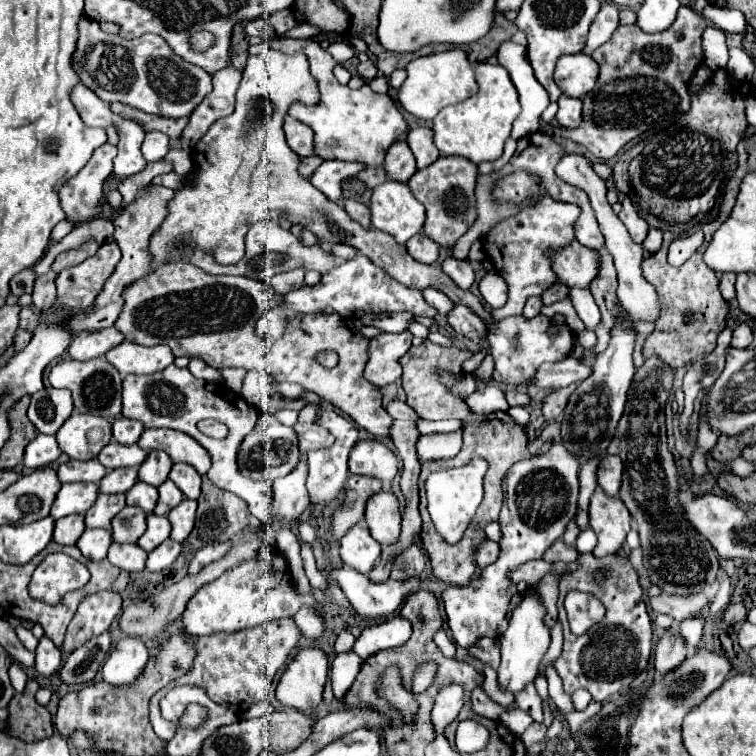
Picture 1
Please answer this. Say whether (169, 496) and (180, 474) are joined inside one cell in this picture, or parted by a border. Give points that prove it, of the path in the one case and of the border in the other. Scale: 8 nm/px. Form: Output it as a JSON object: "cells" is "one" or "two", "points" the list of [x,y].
{"cells":"two","points":[[169,479],[172,480],[172,482],[174,482],[174,484],[176,484],[176,486],[182,491],[182,494],[184,494],[185,499]]}

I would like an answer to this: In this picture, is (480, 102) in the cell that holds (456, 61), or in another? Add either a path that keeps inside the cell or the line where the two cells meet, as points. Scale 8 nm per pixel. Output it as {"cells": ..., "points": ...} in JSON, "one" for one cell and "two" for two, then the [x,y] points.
{"cells":"two","points":[[431,123],[438,115],[438,112],[441,112],[446,106],[463,102],[467,97],[473,96],[479,90],[473,67],[474,64]]}

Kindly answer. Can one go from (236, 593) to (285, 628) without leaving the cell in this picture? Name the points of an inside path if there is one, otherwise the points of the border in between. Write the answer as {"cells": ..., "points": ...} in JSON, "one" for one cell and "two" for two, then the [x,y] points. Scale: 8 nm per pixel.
{"cells":"two","points":[[193,639],[212,634],[239,632],[240,630],[255,628],[280,618],[293,617]]}

